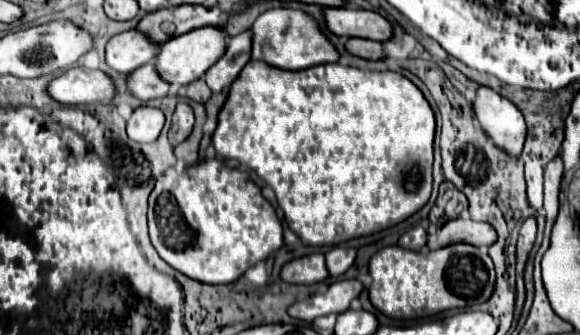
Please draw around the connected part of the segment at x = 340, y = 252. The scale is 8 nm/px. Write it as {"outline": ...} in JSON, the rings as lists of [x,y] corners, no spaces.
{"outline":[[[333,247],[325,257],[327,257],[327,269],[331,277],[343,275],[355,261],[357,249],[355,247]]]}

